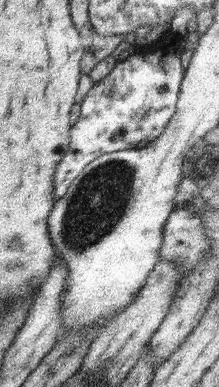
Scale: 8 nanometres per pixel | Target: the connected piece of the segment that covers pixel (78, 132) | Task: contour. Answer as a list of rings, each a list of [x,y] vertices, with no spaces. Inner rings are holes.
[[[169,30],[169,33],[159,41],[165,46],[165,52],[135,53],[126,60],[117,62],[117,65],[103,80],[95,82],[80,103],[80,117],[70,128],[68,151],[65,153],[63,160],[56,166],[53,175],[53,194],[55,194],[56,199],[67,194],[68,186],[75,180],[75,177],[79,176],[81,171],[98,156],[119,150],[137,148],[141,140],[149,143],[153,142],[163,132],[166,124],[175,114],[180,84],[185,71],[181,63],[184,36]]]

